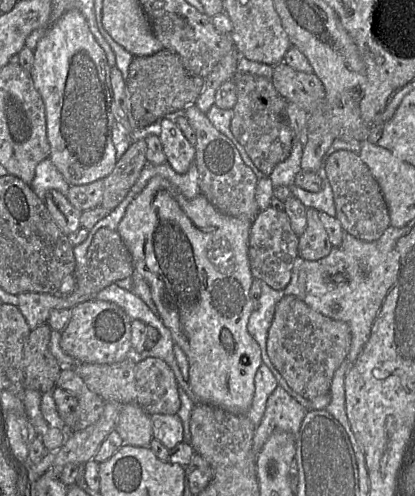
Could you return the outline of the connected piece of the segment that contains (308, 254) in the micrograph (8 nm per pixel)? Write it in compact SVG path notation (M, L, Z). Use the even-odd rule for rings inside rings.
M315 208L306 209L307 224L305 231L298 237L298 256L316 261L328 256L332 244Z

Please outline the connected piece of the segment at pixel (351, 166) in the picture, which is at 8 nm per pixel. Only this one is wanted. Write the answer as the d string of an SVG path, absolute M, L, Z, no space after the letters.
M334 152L327 158L325 172L334 194L336 218L344 231L365 242L378 240L390 226L389 210L379 184L359 152Z

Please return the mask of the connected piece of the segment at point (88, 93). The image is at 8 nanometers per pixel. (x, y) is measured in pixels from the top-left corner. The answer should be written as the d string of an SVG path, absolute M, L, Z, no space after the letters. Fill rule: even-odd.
M77 9L65 12L38 41L30 72L45 106L49 158L70 185L104 179L118 159L112 142L112 90L106 54Z

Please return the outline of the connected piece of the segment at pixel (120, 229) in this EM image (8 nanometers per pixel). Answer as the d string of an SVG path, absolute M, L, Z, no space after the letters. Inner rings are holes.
M154 176L128 205L116 229L131 254L135 272L141 275L150 287L151 296L159 317L170 330L174 343L179 345L187 356L189 364L188 384L193 394L199 402L220 407L236 414L246 414L249 410L255 391L255 375L263 363L260 347L247 330L247 323L253 311L250 289L254 278L250 270L249 261L249 234L251 226L252 220L232 217L219 212L201 193L192 199L187 199L167 179L161 176Z

